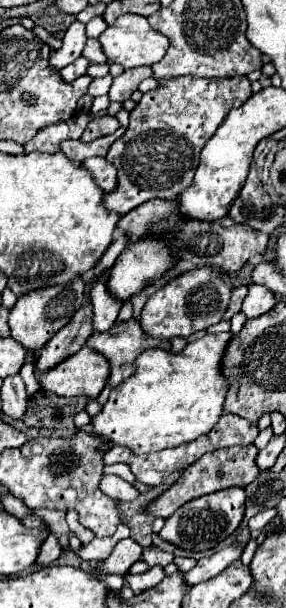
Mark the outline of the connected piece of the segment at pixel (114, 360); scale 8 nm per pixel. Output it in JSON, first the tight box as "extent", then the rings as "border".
{"extent":[86,319,162,405],"border":[[[136,319],[112,325],[108,333],[92,333],[86,341],[86,347],[96,349],[110,363],[110,377],[106,381],[106,387],[98,395],[98,403],[104,405],[110,395],[110,389],[114,389],[118,383],[122,383],[126,377],[134,373],[134,359],[138,357],[138,353],[142,353],[148,347],[160,347],[160,345],[162,341],[154,337],[150,337],[148,345],[148,335],[144,335]]]}

